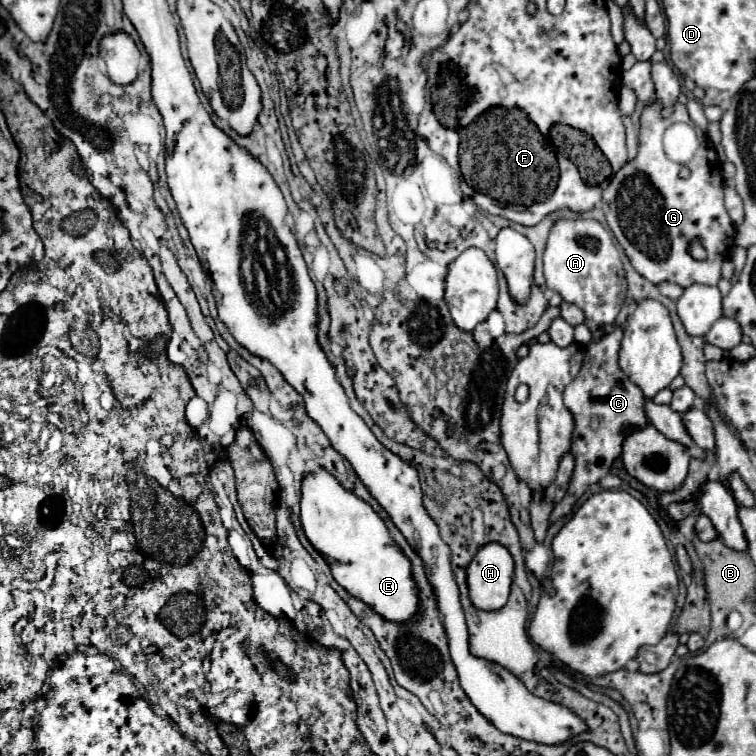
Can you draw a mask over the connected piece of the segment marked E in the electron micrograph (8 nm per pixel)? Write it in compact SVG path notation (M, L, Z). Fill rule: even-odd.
M323 467L307 471L301 479L301 527L309 543L327 561L335 581L353 597L375 607L375 611L379 611L379 615L383 615L387 621L403 623L415 617L419 597L415 591L415 581L411 579L411 563L399 551L399 545L389 537L389 529L385 527L383 519L371 509L371 505L353 495L351 491L343 489L341 483Z

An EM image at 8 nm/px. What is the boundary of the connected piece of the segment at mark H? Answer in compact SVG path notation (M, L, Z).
M499 543L483 545L467 567L469 599L477 609L495 611L507 603L513 577L513 559Z

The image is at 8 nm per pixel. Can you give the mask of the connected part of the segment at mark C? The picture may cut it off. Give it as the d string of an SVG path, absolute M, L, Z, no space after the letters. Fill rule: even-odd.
M615 327L611 333L603 335L599 341L591 341L585 347L583 367L577 377L565 387L563 403L571 411L575 419L571 453L575 457L575 471L565 491L565 497L555 503L551 513L551 521L557 521L571 513L577 499L585 493L585 489L597 481L601 481L609 471L613 461L621 455L621 445L625 433L631 427L647 427L649 419L645 415L645 395L643 391L631 383L631 379L621 371L617 355L623 339L623 329Z

